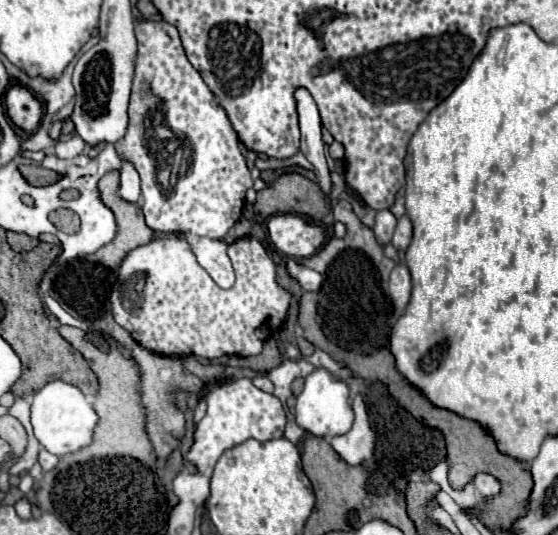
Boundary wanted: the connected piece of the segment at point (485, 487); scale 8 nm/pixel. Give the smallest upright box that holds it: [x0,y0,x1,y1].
[473,474,499,498]

